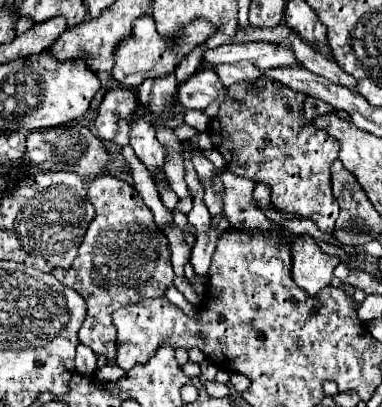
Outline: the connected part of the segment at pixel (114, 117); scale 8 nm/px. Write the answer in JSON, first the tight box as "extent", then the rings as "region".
{"extent":[96,88,138,140],"region":[[[112,88],[104,96],[98,116],[96,116],[96,130],[102,140],[112,140],[114,134],[118,132],[116,122],[120,118],[130,118],[138,112],[136,108],[136,98],[134,92],[128,88]]]}

